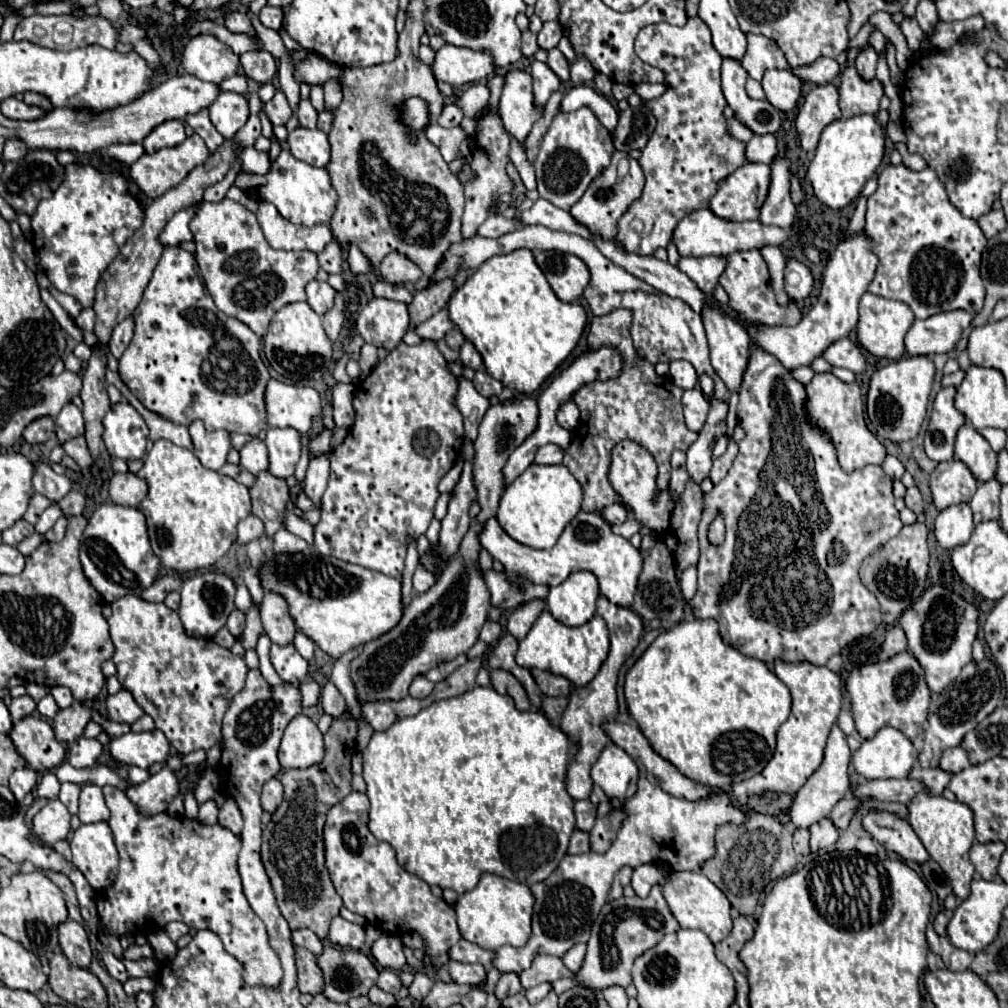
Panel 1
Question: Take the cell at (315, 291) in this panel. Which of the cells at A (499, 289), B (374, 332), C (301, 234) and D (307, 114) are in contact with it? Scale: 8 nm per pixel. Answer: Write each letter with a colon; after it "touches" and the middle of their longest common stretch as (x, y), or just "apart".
A: apart
B: apart
C: apart
D: apart

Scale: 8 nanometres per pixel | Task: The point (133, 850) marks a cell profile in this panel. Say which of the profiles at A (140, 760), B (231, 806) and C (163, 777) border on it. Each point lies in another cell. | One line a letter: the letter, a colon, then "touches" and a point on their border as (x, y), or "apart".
A: apart
B: touches (228, 828)
C: touches (138, 807)

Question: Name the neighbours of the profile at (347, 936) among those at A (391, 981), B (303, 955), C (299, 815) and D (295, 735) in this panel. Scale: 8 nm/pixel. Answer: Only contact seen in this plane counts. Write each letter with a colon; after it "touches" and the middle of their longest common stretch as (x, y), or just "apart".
A: apart
B: apart
C: touches (329, 926)
D: apart

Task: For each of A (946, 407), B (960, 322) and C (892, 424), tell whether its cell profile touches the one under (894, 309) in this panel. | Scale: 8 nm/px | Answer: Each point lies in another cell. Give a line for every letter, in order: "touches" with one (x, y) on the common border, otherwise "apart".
A: apart
B: touches (905, 335)
C: touches (897, 359)

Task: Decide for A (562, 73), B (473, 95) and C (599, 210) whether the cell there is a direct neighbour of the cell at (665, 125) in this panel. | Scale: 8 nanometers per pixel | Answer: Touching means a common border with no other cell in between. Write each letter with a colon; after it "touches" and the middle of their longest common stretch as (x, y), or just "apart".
A: apart
B: apart
C: touches (633, 201)

